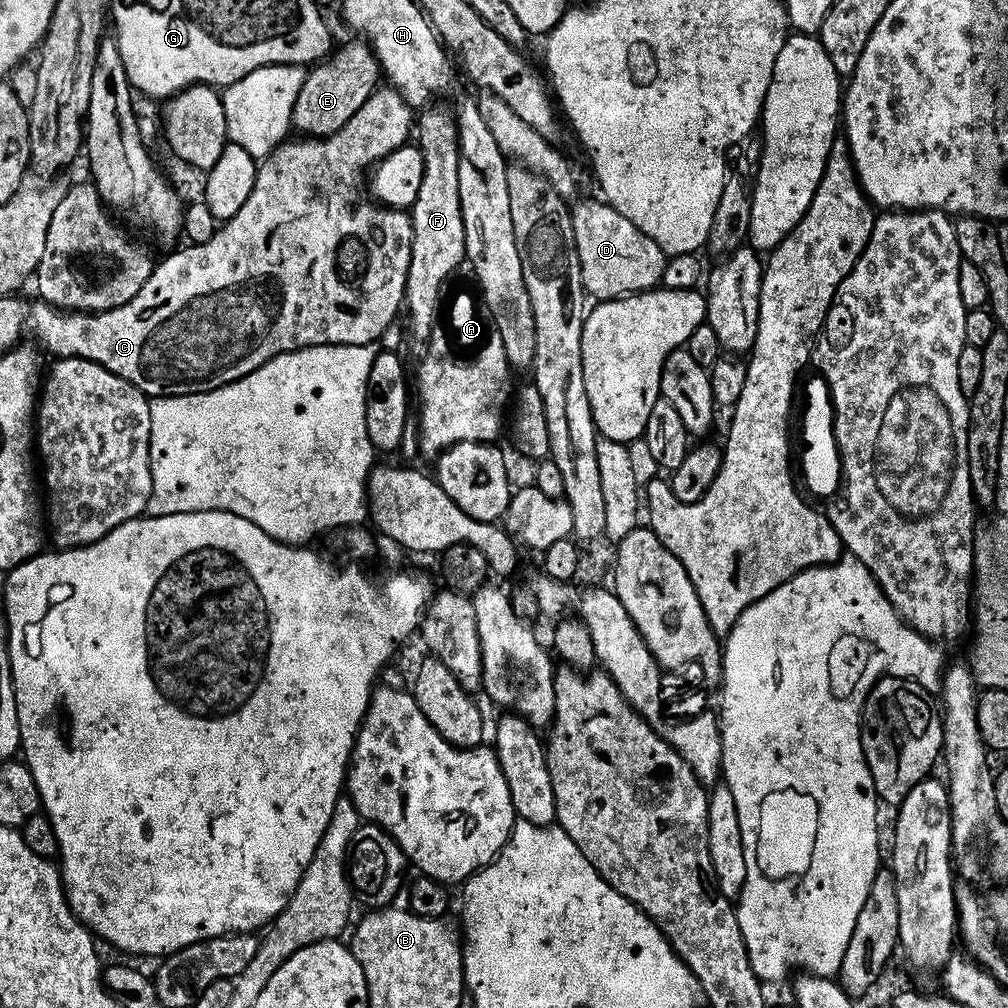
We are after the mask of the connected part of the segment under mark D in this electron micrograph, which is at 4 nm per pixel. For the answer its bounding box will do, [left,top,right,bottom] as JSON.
[572,200,669,301]

